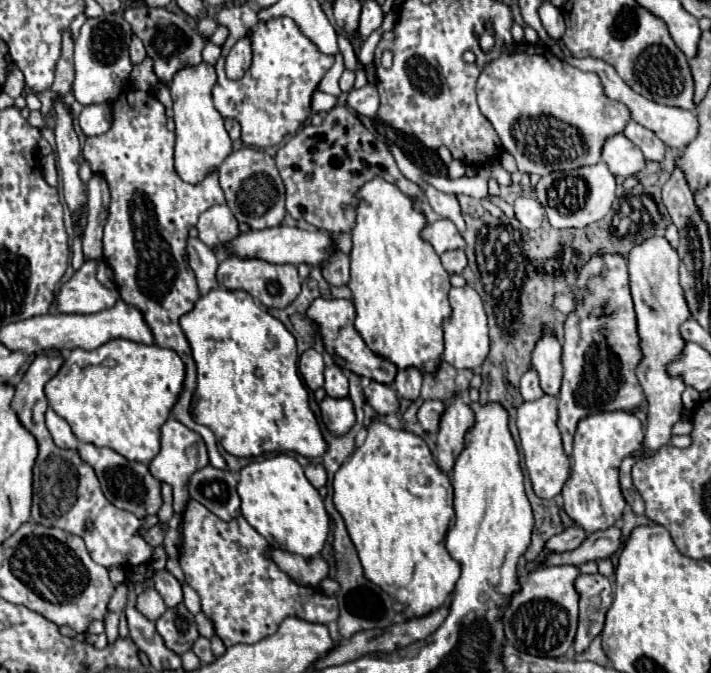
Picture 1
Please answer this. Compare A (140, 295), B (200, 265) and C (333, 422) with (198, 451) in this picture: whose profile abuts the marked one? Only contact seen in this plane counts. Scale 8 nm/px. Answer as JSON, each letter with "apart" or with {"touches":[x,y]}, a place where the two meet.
{"A":{"touches":[194,431]},"B":"apart","C":"apart"}

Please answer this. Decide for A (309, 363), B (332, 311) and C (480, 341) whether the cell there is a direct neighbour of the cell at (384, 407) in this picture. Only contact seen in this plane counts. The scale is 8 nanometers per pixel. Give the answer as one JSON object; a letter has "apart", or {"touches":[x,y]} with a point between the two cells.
{"A":"apart","B":{"touches":[382,383]},"C":"apart"}

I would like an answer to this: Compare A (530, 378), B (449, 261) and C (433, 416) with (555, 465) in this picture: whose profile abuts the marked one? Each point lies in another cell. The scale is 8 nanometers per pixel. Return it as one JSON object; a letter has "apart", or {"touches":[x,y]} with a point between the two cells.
{"A":{"touches":[533,399]},"B":"apart","C":"apart"}

